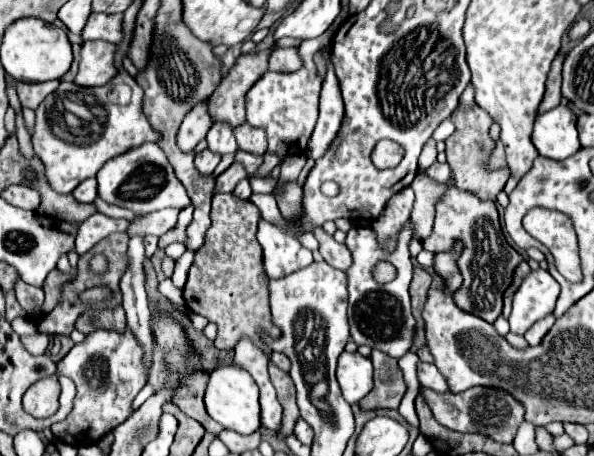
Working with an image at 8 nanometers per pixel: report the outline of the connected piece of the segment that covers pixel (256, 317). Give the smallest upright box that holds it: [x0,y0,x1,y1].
[183,194,279,358]

